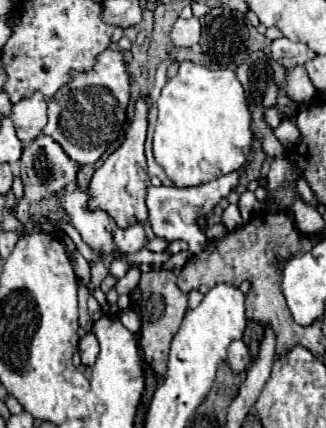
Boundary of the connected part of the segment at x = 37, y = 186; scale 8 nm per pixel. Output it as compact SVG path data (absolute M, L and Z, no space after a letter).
M39 135L35 141L31 141L21 155L21 179L25 185L25 197L19 201L17 205L17 219L23 227L23 231L31 233L33 231L33 221L29 217L29 203L43 199L45 195L55 195L55 191L67 187L69 183L73 183L77 177L77 165L71 163L71 159L67 159L65 151L59 147L59 143L55 143L51 137L47 135Z

